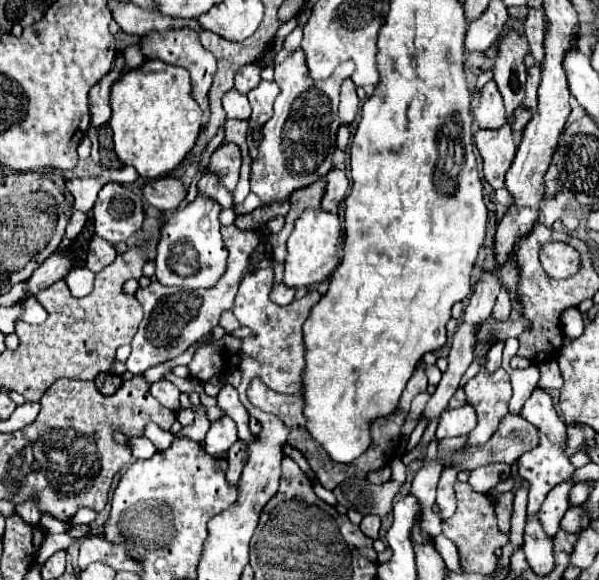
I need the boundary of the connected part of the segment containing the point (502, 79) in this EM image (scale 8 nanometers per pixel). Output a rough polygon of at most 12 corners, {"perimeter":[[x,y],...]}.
{"perimeter":[[509,31],[493,67],[509,123],[525,97],[529,45]]}

